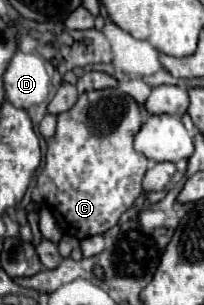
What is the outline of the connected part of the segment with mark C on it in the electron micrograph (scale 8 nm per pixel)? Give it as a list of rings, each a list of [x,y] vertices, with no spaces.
[[[120,87],[102,89],[102,91],[88,91],[80,95],[76,105],[58,115],[58,127],[56,135],[48,139],[46,147],[46,165],[42,175],[38,177],[38,191],[44,197],[48,209],[52,211],[58,227],[76,237],[86,239],[98,233],[106,233],[110,227],[114,227],[124,211],[132,207],[132,203],[144,193],[142,179],[148,169],[148,159],[134,151],[132,141],[134,135],[140,129],[140,107],[136,101],[124,93]]]

